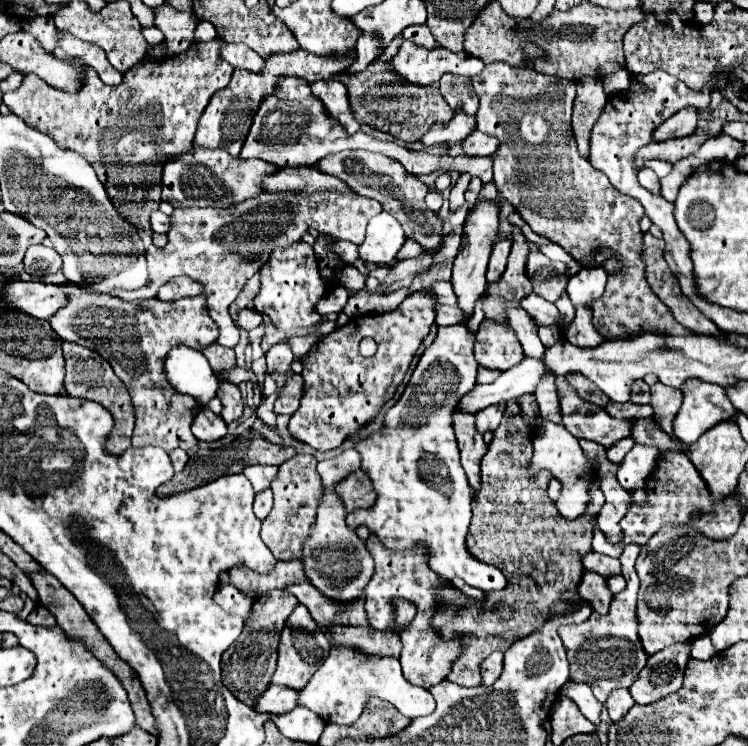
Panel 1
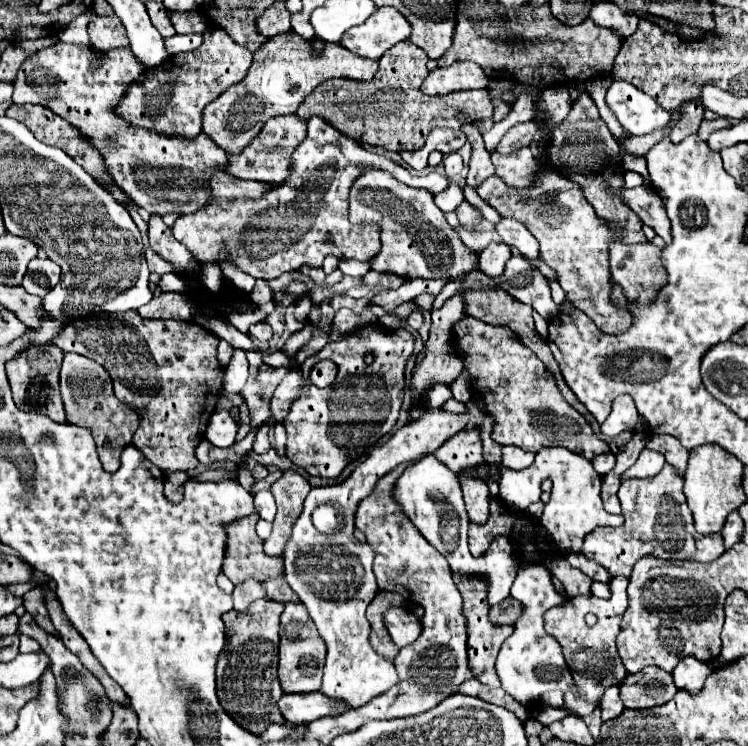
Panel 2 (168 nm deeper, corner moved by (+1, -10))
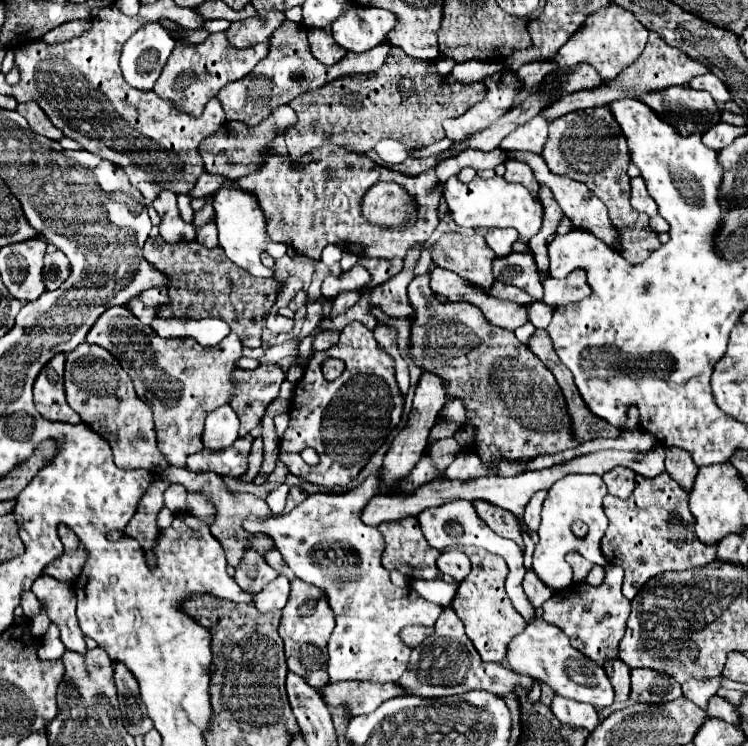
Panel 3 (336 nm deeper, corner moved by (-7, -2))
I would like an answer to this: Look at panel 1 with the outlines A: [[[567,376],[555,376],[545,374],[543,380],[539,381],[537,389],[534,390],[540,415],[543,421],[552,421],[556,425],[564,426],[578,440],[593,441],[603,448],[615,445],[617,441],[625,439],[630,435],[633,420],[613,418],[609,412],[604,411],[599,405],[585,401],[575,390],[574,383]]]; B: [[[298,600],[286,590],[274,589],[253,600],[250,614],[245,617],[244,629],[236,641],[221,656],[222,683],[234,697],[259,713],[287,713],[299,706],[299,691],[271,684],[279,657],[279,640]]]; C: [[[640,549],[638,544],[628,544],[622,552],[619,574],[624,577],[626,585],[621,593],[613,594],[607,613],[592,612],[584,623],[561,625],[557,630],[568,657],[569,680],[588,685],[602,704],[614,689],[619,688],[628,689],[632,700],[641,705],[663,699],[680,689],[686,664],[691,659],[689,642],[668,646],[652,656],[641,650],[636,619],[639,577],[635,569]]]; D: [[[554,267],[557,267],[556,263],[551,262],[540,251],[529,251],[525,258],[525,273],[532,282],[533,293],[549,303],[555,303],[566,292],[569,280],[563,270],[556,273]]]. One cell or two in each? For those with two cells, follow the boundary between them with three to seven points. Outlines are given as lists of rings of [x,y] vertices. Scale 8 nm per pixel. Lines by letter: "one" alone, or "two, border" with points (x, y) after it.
A: two, border (555, 376), (554, 383), (560, 411), (560, 424)
B: two, border (271, 684), (259, 696), (253, 707)
C: two, border (649, 656), (638, 672), (628, 688)
D: one

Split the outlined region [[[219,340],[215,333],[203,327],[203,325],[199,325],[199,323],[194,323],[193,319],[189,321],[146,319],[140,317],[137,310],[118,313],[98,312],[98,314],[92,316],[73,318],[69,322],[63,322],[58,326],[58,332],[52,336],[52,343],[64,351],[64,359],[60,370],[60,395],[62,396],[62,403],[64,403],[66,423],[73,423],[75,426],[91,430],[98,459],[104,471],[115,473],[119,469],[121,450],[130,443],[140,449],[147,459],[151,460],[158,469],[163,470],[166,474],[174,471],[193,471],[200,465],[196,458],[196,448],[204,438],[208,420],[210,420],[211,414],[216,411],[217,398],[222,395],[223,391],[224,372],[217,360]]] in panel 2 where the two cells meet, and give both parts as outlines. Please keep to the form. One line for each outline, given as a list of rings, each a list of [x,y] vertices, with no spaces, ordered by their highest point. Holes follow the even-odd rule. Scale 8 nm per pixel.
[[[137,310],[98,312],[92,316],[73,318],[60,324],[58,332],[52,336],[52,343],[64,353],[88,357],[105,368],[111,376],[114,395],[139,416],[139,427],[132,437],[133,445],[166,474],[193,471],[200,465],[196,448],[204,438],[208,420],[216,411],[217,398],[223,391],[224,372],[217,360],[219,340],[215,333],[194,323],[193,319],[146,319],[140,317]]]
[[[64,353],[60,370],[60,395],[64,403],[66,423],[91,430],[102,469],[115,473],[120,467],[121,450],[132,443],[133,434],[139,427],[139,416],[114,395],[109,373],[88,357]]]

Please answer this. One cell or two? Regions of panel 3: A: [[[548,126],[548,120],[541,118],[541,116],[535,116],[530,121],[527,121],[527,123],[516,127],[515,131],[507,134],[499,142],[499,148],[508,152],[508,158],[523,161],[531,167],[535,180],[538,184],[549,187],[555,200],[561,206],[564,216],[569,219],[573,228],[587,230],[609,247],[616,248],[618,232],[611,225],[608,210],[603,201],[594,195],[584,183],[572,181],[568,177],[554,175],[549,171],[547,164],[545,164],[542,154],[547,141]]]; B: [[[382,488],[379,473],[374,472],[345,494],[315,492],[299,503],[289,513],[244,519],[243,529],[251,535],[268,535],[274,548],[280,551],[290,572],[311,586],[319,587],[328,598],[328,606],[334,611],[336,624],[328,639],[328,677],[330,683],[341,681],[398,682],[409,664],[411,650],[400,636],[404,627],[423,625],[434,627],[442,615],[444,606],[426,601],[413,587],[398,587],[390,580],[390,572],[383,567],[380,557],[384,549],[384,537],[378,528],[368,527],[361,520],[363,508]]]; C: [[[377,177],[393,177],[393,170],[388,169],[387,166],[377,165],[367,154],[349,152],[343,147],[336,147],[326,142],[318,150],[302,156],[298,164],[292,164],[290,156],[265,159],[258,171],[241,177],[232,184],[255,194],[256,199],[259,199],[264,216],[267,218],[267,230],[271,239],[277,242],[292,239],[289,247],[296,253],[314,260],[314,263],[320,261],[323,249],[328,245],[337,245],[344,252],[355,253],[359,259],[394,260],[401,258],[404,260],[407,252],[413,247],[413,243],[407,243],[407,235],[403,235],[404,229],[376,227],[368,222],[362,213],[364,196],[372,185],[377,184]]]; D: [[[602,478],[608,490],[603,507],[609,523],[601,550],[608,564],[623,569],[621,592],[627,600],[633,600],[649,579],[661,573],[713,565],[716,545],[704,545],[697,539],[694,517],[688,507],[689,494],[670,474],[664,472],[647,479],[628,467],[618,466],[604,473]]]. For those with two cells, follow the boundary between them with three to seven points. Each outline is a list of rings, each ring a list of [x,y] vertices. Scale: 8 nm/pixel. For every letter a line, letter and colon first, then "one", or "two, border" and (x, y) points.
A: two, border (508, 152), (515, 149), (535, 152), (541, 155)
B: one
C: one
D: two, border (636, 475), (634, 488), (626, 498), (618, 498), (613, 494), (608, 494)

